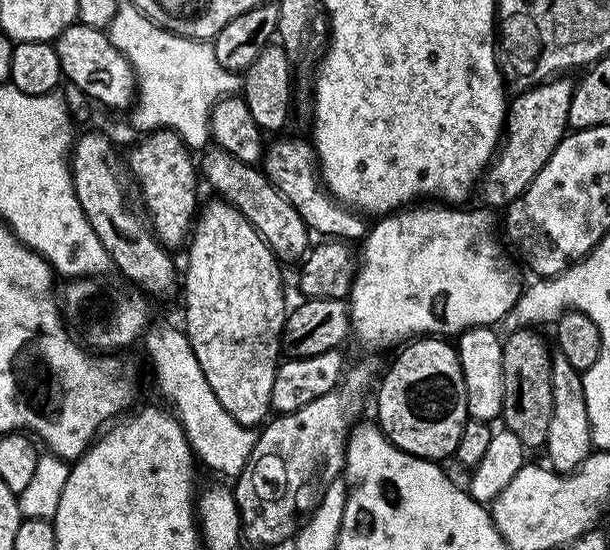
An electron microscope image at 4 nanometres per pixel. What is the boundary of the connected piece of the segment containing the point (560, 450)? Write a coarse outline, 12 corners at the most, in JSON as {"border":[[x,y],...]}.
{"border":[[552,356],[553,471],[572,473],[594,451],[584,377]]}

